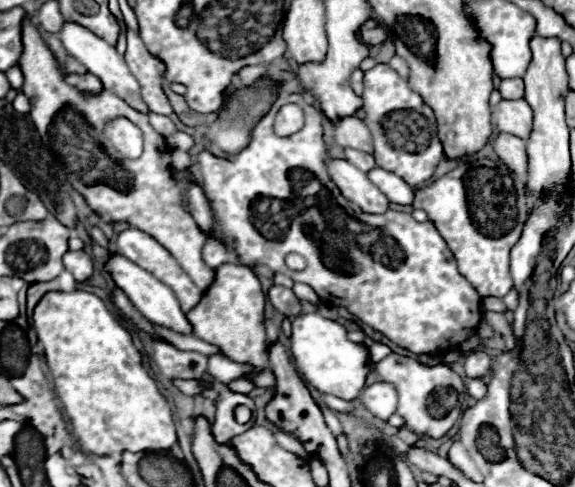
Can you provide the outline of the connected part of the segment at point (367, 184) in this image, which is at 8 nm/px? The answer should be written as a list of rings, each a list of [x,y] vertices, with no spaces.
[[[326,159],[328,175],[336,187],[344,193],[346,199],[360,205],[366,213],[384,213],[388,209],[386,195],[368,179],[366,173],[350,165],[346,159]]]

